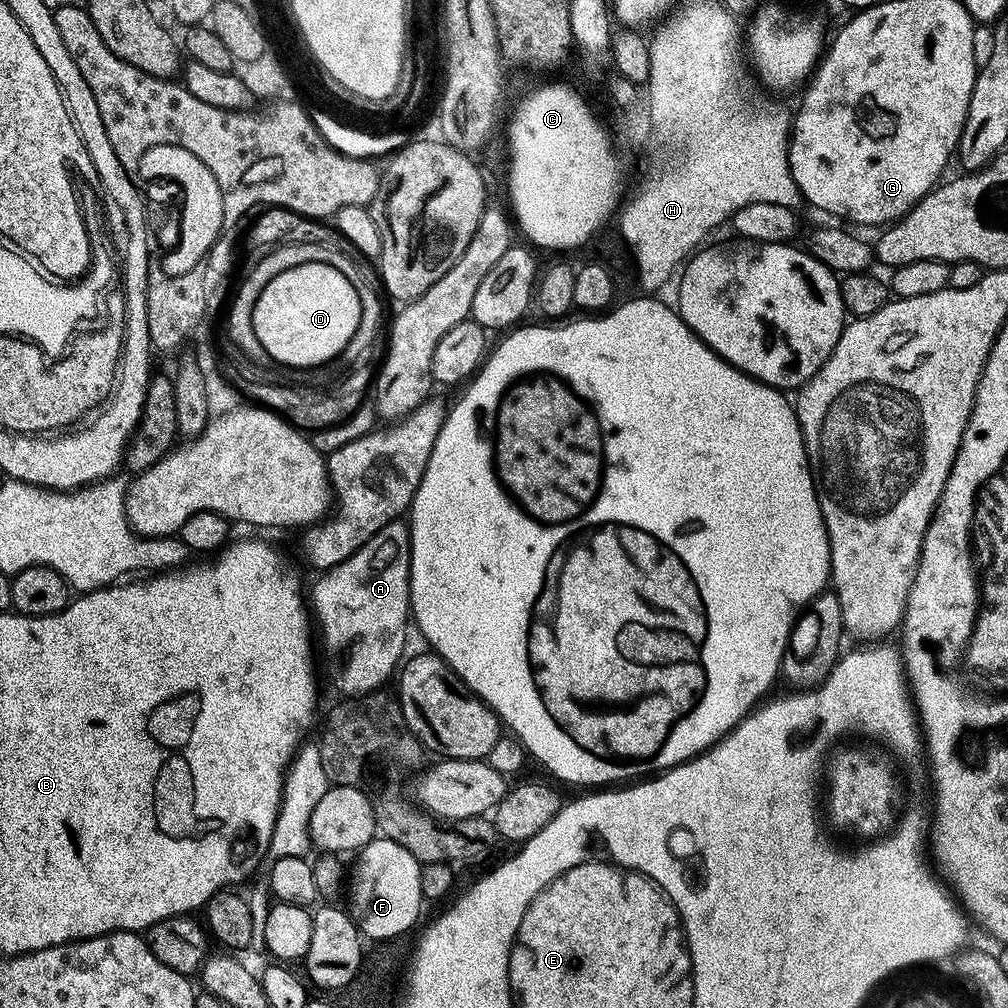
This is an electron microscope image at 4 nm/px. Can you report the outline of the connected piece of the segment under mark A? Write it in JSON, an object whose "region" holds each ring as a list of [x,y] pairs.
{"region":[[[403,519],[391,520],[378,534],[374,534],[364,545],[356,551],[350,558],[346,558],[340,564],[334,565],[333,568],[327,569],[324,576],[316,585],[310,588],[310,608],[314,613],[315,623],[318,625],[318,636],[324,639],[324,656],[328,659],[328,676],[332,679],[332,684],[341,692],[341,697],[355,698],[358,696],[367,696],[368,693],[374,692],[385,687],[384,683],[388,679],[393,679],[398,665],[405,659],[404,643],[408,640],[408,624],[410,628],[410,593],[412,590],[412,530]]]}

